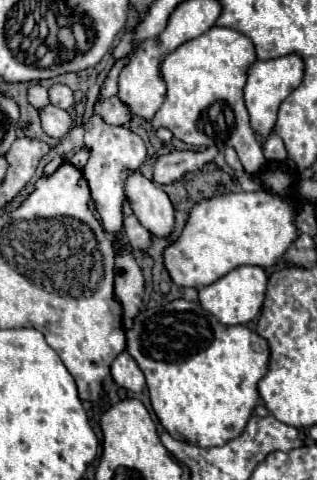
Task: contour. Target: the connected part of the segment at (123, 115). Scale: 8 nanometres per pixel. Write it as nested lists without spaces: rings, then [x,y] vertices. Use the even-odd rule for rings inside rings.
[[[109,97],[109,99],[97,101],[95,111],[99,111],[99,115],[109,125],[129,125],[129,121],[133,119],[129,107],[119,97]]]

